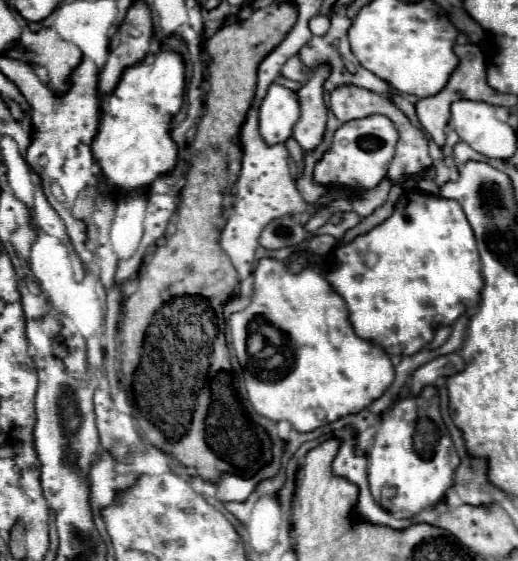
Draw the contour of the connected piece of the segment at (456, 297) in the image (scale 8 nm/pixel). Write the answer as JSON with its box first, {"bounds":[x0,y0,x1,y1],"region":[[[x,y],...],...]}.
{"bounds":[328,187,484,355],"region":[[[408,187],[398,203],[394,205],[394,213],[384,221],[380,223],[378,227],[374,227],[372,231],[368,231],[366,235],[360,235],[356,237],[352,243],[348,245],[340,245],[336,249],[336,259],[338,259],[338,267],[332,269],[328,273],[328,281],[332,283],[332,287],[344,297],[344,301],[348,303],[348,309],[350,309],[350,321],[352,321],[352,327],[356,331],[356,335],[360,335],[362,339],[370,339],[378,345],[382,345],[390,355],[414,355],[418,353],[420,349],[424,349],[432,339],[434,339],[434,333],[438,327],[442,325],[452,325],[460,315],[464,315],[468,309],[476,307],[480,303],[480,289],[484,287],[484,281],[482,281],[482,273],[480,273],[480,259],[478,259],[478,249],[476,249],[476,241],[474,241],[474,233],[472,233],[472,227],[462,211],[462,207],[454,201],[454,199],[444,199],[440,195],[430,195],[430,193],[424,193],[420,191],[418,187]]]}

